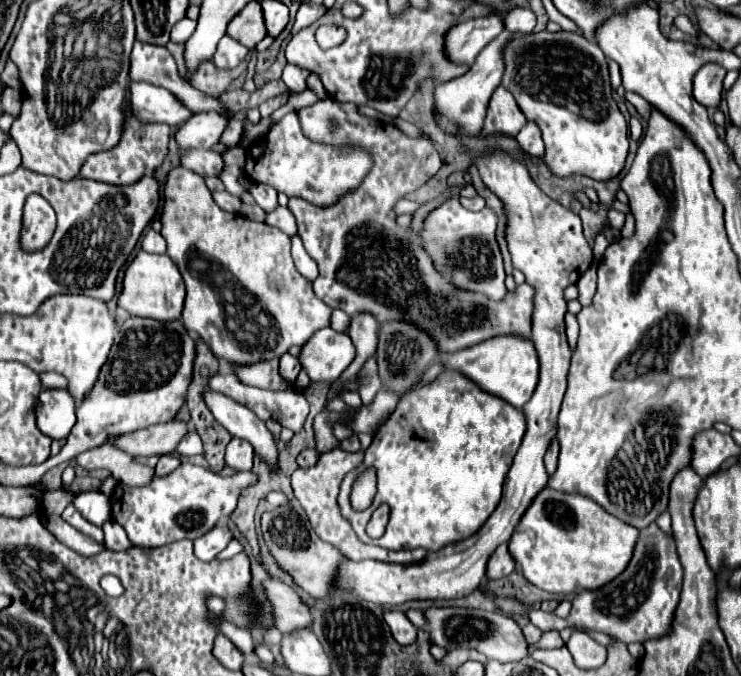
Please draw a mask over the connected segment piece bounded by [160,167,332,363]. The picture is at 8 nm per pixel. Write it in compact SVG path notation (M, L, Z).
M176 167L168 173L160 221L162 237L168 243L166 253L182 273L186 285L186 303L182 313L184 325L188 331L196 331L218 359L228 359L230 363L256 363L280 357L292 345L308 341L316 329L330 325L332 309L314 295L312 283L294 267L290 237L272 225L222 211L212 201L204 179L196 177L196 173L184 167Z

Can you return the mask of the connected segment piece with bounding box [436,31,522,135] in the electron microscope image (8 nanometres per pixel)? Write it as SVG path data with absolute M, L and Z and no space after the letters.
M502 31L496 41L490 41L482 53L476 57L476 63L468 69L466 75L456 77L448 83L436 85L436 111L438 111L438 125L452 133L452 135L476 135L482 129L484 117L486 117L486 107L490 101L490 95L494 89L500 85L502 75L504 75L504 47L514 39L522 37L522 33L514 31Z

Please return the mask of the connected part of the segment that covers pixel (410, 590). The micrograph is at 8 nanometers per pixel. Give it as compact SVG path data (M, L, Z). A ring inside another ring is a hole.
M494 149L494 151L482 151L480 155L472 157L474 167L478 169L484 185L494 191L506 205L508 209L508 229L506 229L506 239L508 239L508 249L512 255L512 263L514 269L522 271L526 275L526 283L534 285L536 289L536 297L534 297L534 315L532 315L532 341L536 345L538 351L538 359L540 359L540 381L538 387L532 395L532 399L524 405L524 415L526 415L526 435L522 439L522 445L514 457L514 463L506 475L504 481L504 493L502 493L502 501L498 503L496 511L490 515L490 519L486 521L486 525L474 533L472 537L456 543L456 545L446 545L444 549L436 551L436 553L428 553L426 559L422 559L418 565L396 565L396 563L380 563L380 561L346 561L340 567L338 579L336 579L336 593L338 595L356 595L362 597L366 601L372 601L376 605L402 605L408 601L420 601L420 599L458 599L458 597L466 597L468 593L472 593L480 581L484 579L484 563L488 561L488 557L492 555L492 551L496 549L496 545L506 543L508 537L512 535L512 529L516 527L516 521L520 521L520 517L524 515L524 509L532 503L532 497L536 497L536 493L548 483L548 473L544 469L542 457L546 453L546 449L550 447L550 441L556 437L556 417L560 411L560 403L566 391L566 375L570 369L570 349L566 343L566 333L564 333L564 313L566 313L566 299L562 295L562 291L568 285L574 285L580 275L590 267L592 263L592 247L586 243L584 235L582 235L582 225L580 225L580 217L574 215L572 211L568 211L566 207L558 205L556 201L552 201L550 197L546 197L530 179L528 169L524 167L522 161L518 161L514 155L510 155L504 149Z

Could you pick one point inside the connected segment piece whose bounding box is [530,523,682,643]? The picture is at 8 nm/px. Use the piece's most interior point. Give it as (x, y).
(638, 605)

